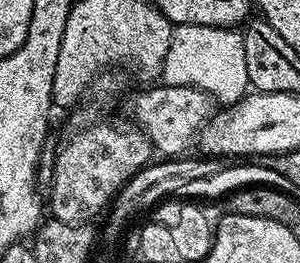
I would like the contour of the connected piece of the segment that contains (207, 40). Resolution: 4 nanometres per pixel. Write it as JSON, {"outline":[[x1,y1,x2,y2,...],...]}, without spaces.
{"outline":[[206,25,176,26,159,77,167,85,186,85,201,89,209,94,214,102,236,103,246,96,250,88,244,36,236,28,220,29]]}

